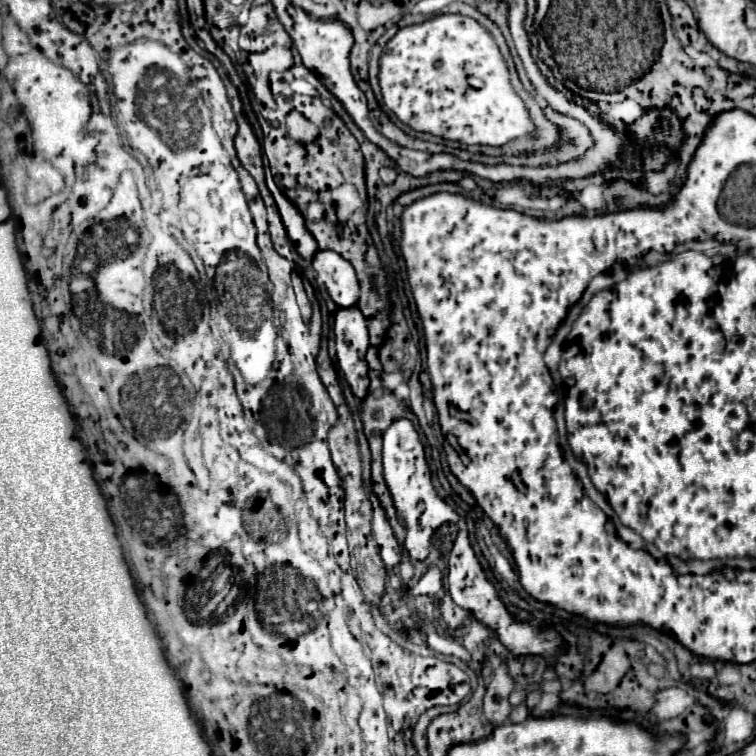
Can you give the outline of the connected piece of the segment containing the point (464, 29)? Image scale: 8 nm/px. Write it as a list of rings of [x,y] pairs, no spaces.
[[[462,13],[436,15],[398,29],[380,57],[380,89],[386,107],[402,123],[448,141],[504,147],[514,139],[530,139],[536,131],[528,109],[510,83],[510,71],[498,43],[484,25]]]

